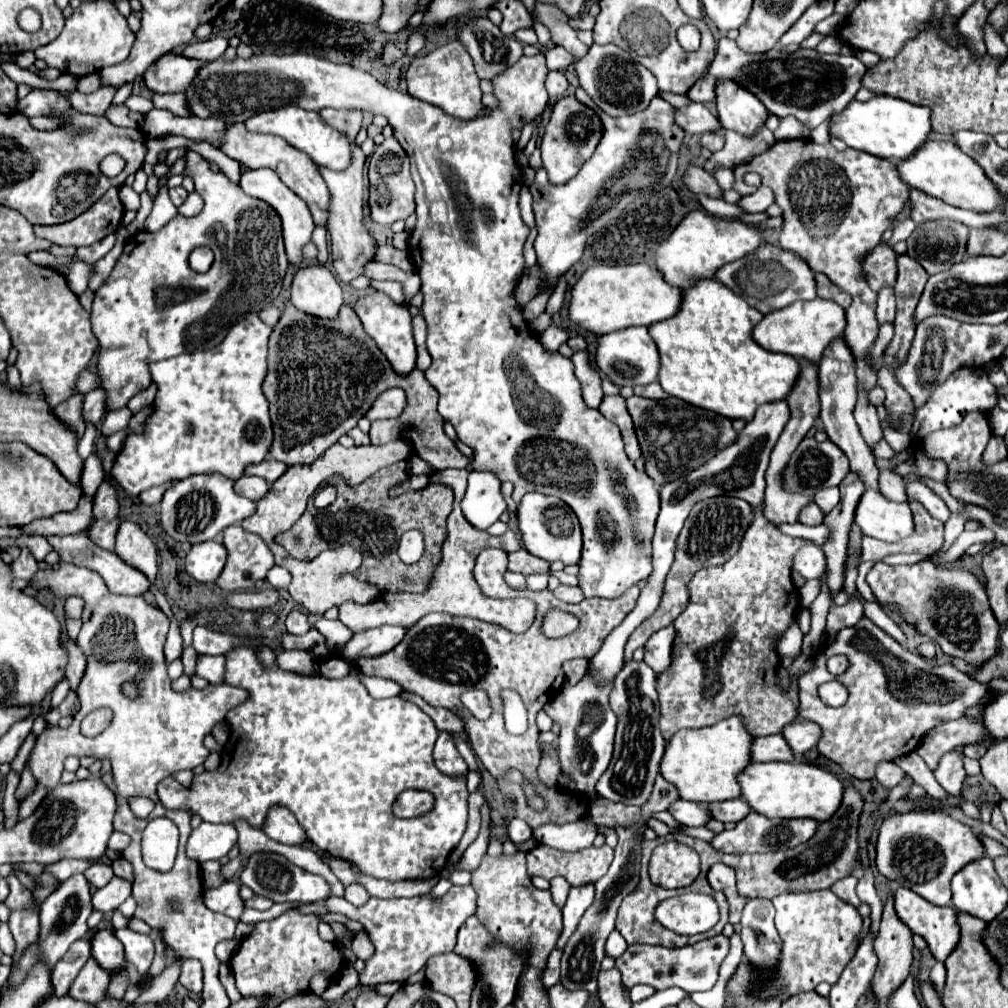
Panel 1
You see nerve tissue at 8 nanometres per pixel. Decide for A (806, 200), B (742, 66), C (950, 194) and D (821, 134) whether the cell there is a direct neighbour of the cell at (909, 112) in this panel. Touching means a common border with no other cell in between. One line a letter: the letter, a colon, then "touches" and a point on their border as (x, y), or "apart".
A: touches (872, 155)
B: touches (841, 109)
C: touches (913, 152)
D: touches (828, 127)

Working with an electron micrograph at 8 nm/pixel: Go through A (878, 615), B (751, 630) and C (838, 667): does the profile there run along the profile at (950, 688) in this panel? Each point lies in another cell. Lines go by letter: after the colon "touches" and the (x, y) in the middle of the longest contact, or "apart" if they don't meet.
A: touches (885, 631)
B: touches (798, 697)
C: touches (844, 672)

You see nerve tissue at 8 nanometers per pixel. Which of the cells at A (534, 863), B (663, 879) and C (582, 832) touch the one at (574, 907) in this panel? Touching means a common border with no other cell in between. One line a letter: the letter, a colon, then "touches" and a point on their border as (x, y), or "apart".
A: touches (582, 884)
B: apart
C: apart

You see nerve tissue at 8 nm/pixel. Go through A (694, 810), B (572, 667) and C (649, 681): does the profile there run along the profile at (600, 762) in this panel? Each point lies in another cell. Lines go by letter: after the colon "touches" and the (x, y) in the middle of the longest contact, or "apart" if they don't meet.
A: apart
B: touches (577, 681)
C: touches (614, 739)

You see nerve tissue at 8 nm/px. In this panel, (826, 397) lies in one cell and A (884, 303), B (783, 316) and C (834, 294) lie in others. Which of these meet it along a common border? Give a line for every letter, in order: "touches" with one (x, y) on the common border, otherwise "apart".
A: apart
B: touches (827, 345)
C: apart

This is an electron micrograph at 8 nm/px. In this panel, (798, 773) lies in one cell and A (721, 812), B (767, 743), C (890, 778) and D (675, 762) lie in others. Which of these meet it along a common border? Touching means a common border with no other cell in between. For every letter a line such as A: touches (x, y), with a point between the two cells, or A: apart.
A: touches (746, 802)
B: touches (773, 761)
C: apart
D: touches (737, 781)

